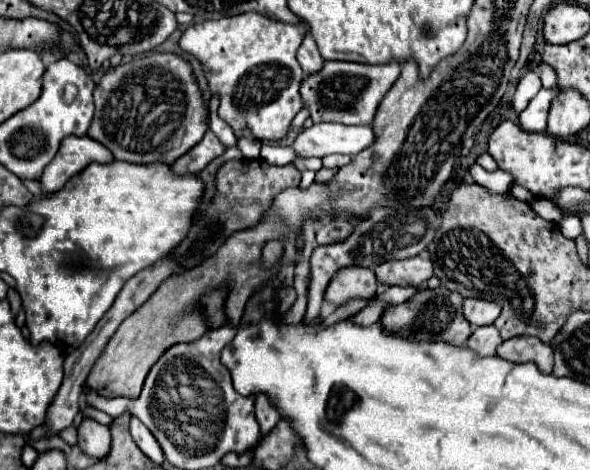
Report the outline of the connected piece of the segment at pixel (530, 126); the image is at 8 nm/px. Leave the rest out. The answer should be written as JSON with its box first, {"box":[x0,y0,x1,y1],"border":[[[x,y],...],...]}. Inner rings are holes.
{"box":[520,89,556,133],"border":[[[540,89],[536,97],[528,103],[528,107],[520,113],[520,125],[524,131],[532,133],[542,133],[546,131],[546,117],[548,117],[548,107],[552,97],[556,95],[554,89]]]}

